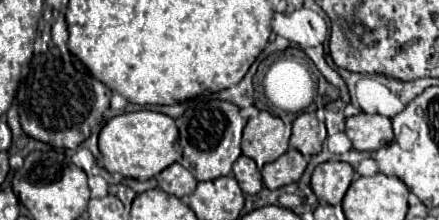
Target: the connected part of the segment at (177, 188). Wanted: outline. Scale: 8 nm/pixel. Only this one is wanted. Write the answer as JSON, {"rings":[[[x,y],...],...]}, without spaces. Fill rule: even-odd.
{"rings":[[[173,163],[165,171],[161,171],[157,181],[159,181],[159,187],[165,193],[175,195],[179,199],[185,197],[185,195],[191,195],[195,191],[195,187],[197,187],[197,179],[179,163]]]}

